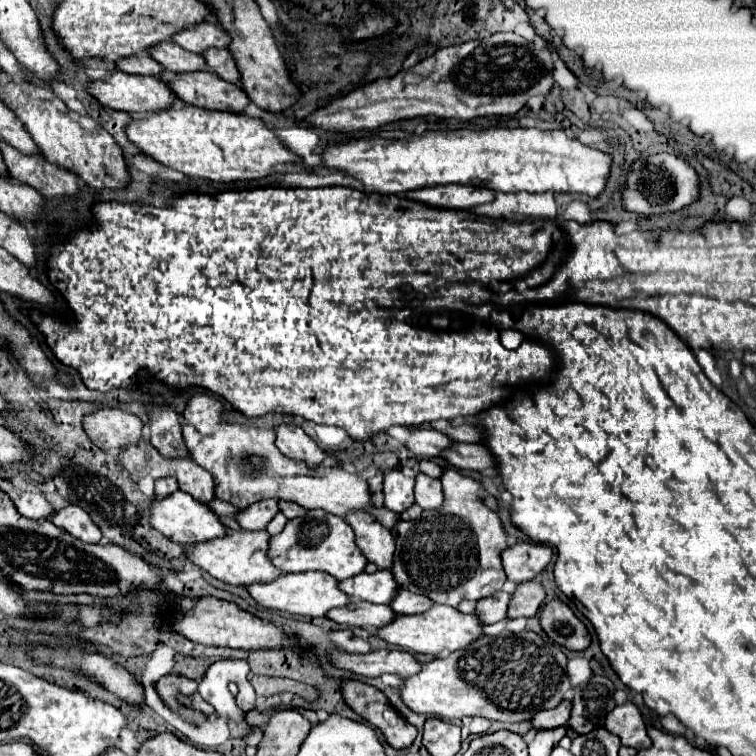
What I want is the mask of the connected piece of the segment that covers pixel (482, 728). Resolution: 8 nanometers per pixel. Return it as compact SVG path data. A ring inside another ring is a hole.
M465 717L462 722L472 733L477 733L477 735L485 735L491 726L491 722L482 717Z

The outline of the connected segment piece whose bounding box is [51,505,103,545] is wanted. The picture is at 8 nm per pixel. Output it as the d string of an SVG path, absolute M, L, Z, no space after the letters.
M69 505L65 509L59 509L53 513L51 521L65 529L67 533L71 533L75 539L83 541L83 543L89 543L89 545L95 545L95 543L101 543L103 541L103 533L101 529L93 523L93 519L79 507L75 505Z

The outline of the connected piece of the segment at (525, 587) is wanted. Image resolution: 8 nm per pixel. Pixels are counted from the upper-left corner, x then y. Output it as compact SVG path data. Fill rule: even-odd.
M525 581L517 585L517 589L511 595L507 617L535 617L541 603L545 599L545 589L537 581Z

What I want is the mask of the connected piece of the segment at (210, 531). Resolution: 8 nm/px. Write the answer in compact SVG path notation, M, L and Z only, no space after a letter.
M175 491L163 499L153 499L151 509L149 509L149 523L161 535L169 537L171 541L179 545L211 541L225 533L225 525L219 521L219 517L215 517L215 513L207 509L207 505L195 501L189 493L183 493L183 491Z

